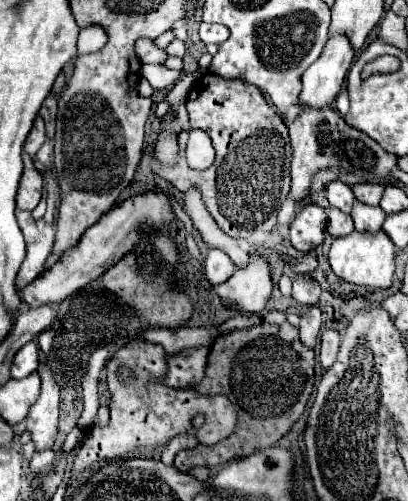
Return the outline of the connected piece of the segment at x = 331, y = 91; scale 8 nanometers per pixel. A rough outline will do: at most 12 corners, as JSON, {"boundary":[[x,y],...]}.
{"boundary":[[330,37],[304,71],[300,105],[328,107],[342,89],[354,51]]}

